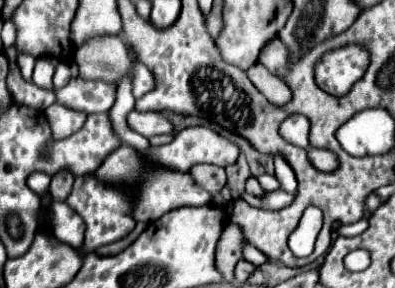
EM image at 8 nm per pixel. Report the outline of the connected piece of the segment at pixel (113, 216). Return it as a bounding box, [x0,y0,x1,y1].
[67,175,135,251]

